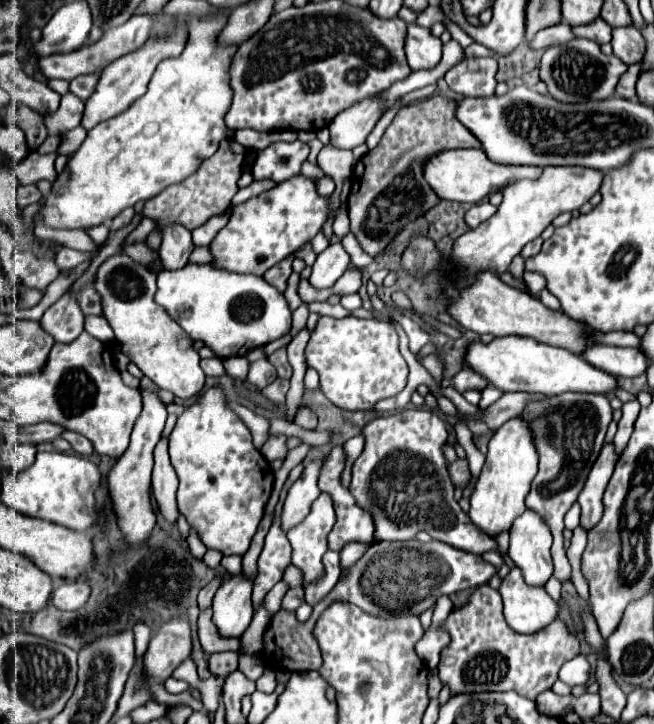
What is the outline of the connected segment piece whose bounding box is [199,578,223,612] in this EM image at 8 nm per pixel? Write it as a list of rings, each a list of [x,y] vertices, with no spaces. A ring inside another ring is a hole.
[[[215,578],[213,582],[209,582],[201,592],[199,592],[199,610],[203,612],[203,610],[207,610],[207,608],[211,608],[211,604],[213,604],[213,596],[215,596],[215,592],[217,592],[217,588],[221,586],[221,578]]]

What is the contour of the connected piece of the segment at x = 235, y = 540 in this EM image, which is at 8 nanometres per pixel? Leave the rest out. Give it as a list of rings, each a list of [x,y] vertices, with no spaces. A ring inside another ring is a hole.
[[[219,384],[207,388],[197,396],[197,402],[187,406],[179,416],[171,436],[169,436],[169,456],[171,464],[179,476],[177,504],[185,514],[187,522],[199,530],[201,540],[207,548],[215,548],[227,554],[243,556],[251,544],[251,538],[263,518],[263,508],[269,500],[273,488],[273,472],[269,462],[261,456],[261,452],[251,442],[251,432],[243,424],[243,420],[229,408],[227,396]]]

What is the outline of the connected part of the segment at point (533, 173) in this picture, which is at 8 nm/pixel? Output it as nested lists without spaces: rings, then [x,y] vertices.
[[[461,148],[441,152],[439,156],[433,156],[425,164],[427,182],[431,184],[431,188],[435,188],[435,192],[439,192],[439,196],[443,200],[457,200],[457,202],[469,202],[469,204],[477,204],[477,202],[485,200],[491,192],[499,192],[507,184],[513,184],[517,180],[523,180],[523,178],[533,180],[541,172],[543,172],[543,168],[539,168],[539,166],[503,166],[503,164],[495,164],[487,158],[487,154],[483,150],[461,150]]]

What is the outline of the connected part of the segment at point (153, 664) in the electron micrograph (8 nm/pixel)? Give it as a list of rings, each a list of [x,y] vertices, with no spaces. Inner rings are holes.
[[[179,618],[179,620],[171,620],[171,624],[163,624],[163,628],[159,628],[159,632],[151,638],[149,648],[143,656],[143,668],[141,668],[141,676],[143,676],[143,686],[147,688],[147,692],[151,694],[151,700],[163,706],[173,706],[177,702],[187,702],[189,698],[179,698],[173,696],[165,690],[165,680],[173,674],[173,670],[185,660],[189,658],[191,652],[191,632],[189,632],[189,622],[187,618]]]

